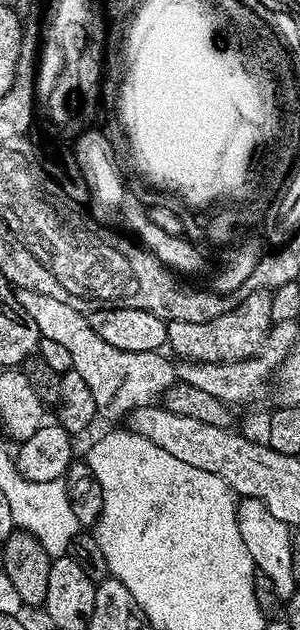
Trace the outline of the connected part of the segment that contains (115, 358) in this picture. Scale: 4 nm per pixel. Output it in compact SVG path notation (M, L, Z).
M16 288L16 297L18 302L22 302L22 310L26 310L30 318L34 318L34 326L38 326L41 336L58 342L70 353L72 371L82 374L86 386L90 386L97 413L109 412L112 416L119 412L131 414L147 404L156 404L165 390L177 383L176 364L168 361L163 351L118 350L118 346L110 346L110 342L98 338L81 309L66 306L66 302L58 302L58 298L49 298L46 294L38 294L25 288Z

